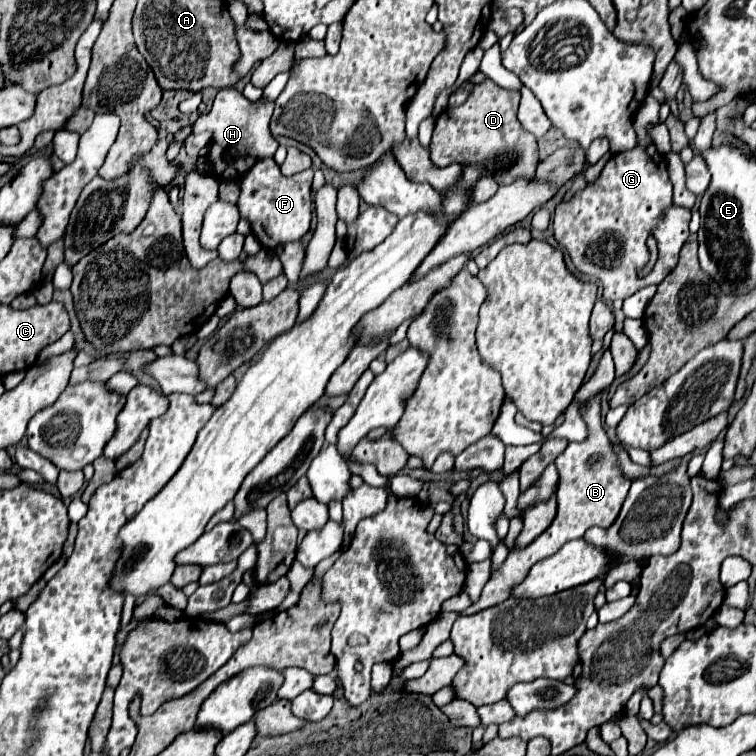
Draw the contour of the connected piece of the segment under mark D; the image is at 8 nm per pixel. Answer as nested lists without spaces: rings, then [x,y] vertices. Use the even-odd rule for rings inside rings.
[[[486,79],[476,85],[464,105],[446,109],[434,127],[432,143],[430,143],[430,159],[436,167],[446,167],[450,163],[478,165],[478,161],[490,161],[490,157],[498,157],[498,153],[510,153],[510,149],[518,149],[518,161],[506,169],[506,173],[498,173],[494,181],[504,185],[510,177],[534,177],[538,165],[538,143],[532,133],[526,133],[516,119],[518,111],[518,91],[502,89],[494,81]]]

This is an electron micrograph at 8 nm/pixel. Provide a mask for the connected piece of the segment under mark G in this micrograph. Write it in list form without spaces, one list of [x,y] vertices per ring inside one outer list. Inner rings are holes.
[[[648,95],[642,107],[638,109],[636,121],[634,121],[634,129],[638,133],[638,145],[632,151],[614,153],[606,163],[606,167],[602,169],[600,177],[588,183],[582,191],[576,191],[570,201],[558,203],[552,217],[556,241],[570,253],[572,263],[580,273],[590,275],[602,283],[604,301],[626,299],[646,285],[658,285],[660,281],[664,281],[670,269],[674,269],[674,265],[678,263],[678,253],[690,237],[690,231],[688,231],[690,209],[672,205],[672,183],[666,171],[666,155],[662,155],[646,135],[646,125],[658,123],[658,109],[660,109],[660,103],[652,95]],[[650,233],[656,235],[656,241],[658,241],[658,259],[652,271],[646,277],[640,277],[638,271],[646,267],[646,263],[650,261],[650,251],[646,245],[646,239]]]

